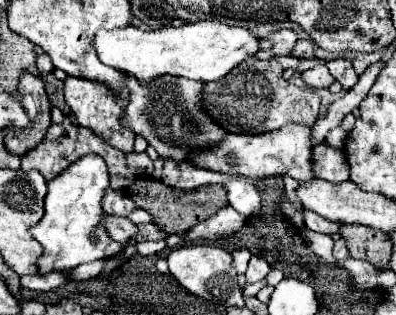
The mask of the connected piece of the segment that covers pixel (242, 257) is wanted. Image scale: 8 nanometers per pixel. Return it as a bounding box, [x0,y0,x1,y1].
[232,250,250,274]

